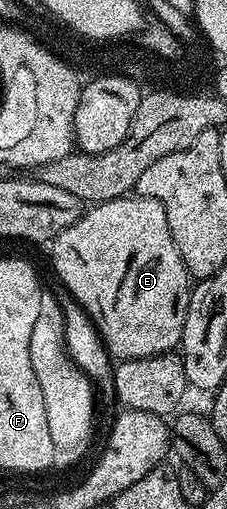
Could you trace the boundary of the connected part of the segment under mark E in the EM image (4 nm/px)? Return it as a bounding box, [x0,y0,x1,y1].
[48,196,192,360]

